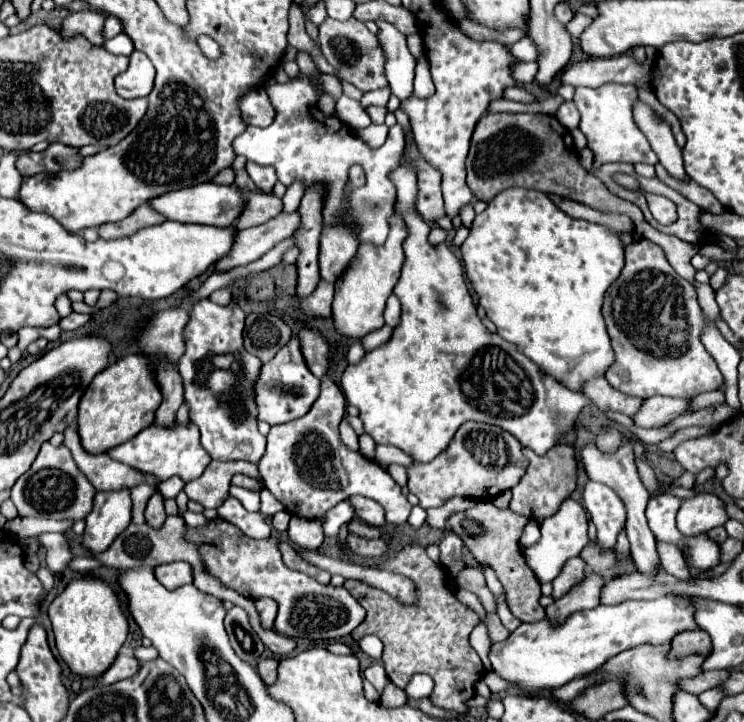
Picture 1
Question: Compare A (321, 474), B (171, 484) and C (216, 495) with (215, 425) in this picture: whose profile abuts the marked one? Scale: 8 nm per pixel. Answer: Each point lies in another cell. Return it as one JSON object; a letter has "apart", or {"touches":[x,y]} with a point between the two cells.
{"A":{"touches":[264,451]},"B":"apart","C":{"touches":[235,460]}}

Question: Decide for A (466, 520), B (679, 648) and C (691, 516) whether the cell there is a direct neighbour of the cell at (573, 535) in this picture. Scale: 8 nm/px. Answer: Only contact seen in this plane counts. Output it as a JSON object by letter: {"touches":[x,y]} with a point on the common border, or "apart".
{"A":{"touches":[530,567]},"B":"apart","C":"apart"}

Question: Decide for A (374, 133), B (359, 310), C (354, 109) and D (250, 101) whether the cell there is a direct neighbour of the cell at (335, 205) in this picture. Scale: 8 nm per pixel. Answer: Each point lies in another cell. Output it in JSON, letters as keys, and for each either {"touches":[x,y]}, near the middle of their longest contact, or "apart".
{"A":{"touches":[369,145]},"B":{"touches":[387,233]},"C":{"touches":[343,122]},"D":{"touches":[274,112]}}

